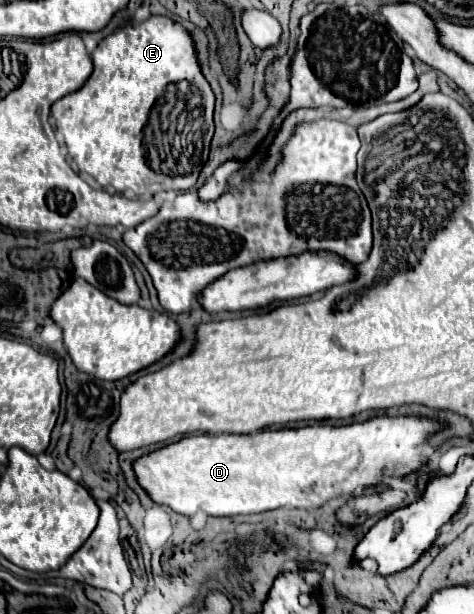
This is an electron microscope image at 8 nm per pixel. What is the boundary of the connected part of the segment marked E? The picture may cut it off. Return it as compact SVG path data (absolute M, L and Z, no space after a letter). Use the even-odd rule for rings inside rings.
M150 16L138 26L124 28L120 32L106 36L92 52L92 62L94 62L94 72L90 74L86 84L76 92L60 98L51 108L55 126L58 128L55 129L55 134L64 136L68 156L76 162L78 170L90 174L100 186L112 186L118 192L132 190L138 198L152 198L160 190L192 188L198 180L202 164L196 164L192 168L182 166L180 154L168 154L168 152L164 154L164 144L162 144L164 130L152 126L152 120L156 118L154 106L158 98L166 94L166 88L170 84L177 84L184 80L194 84L200 90L202 114L204 118L212 118L214 94L208 80L200 72L200 64L194 64L194 42L188 30L168 16Z

